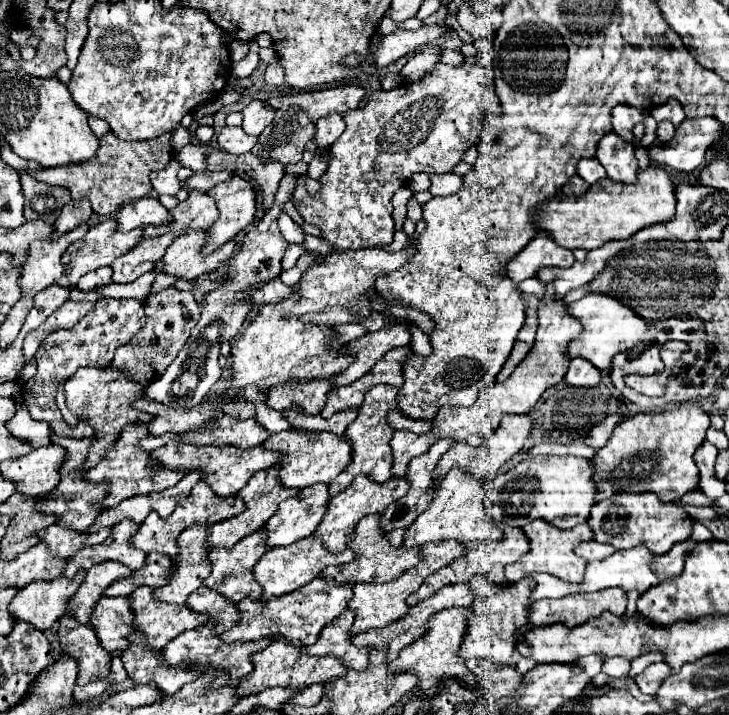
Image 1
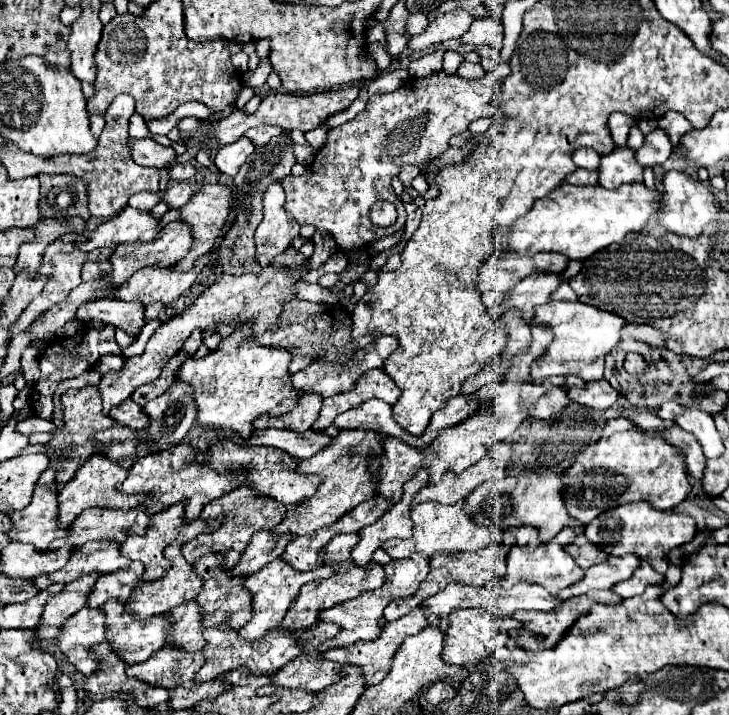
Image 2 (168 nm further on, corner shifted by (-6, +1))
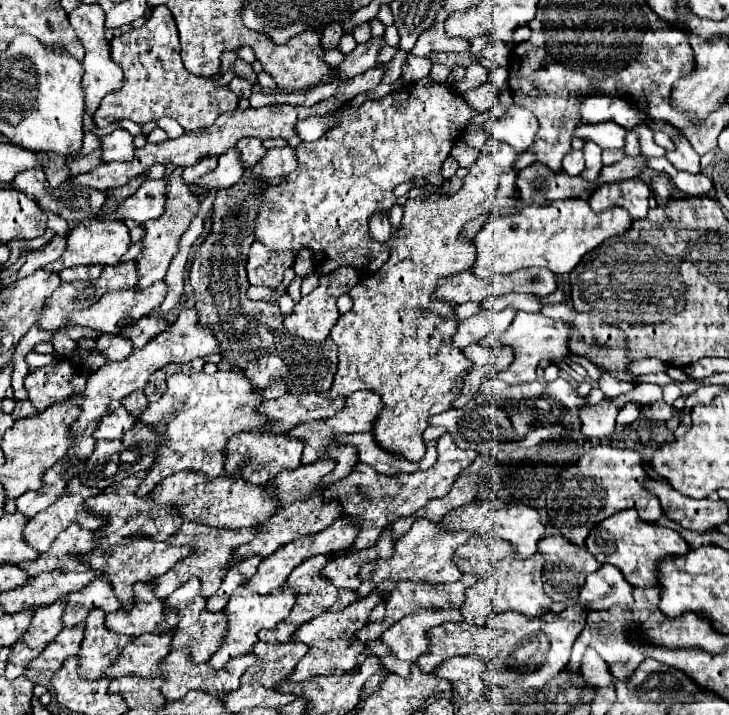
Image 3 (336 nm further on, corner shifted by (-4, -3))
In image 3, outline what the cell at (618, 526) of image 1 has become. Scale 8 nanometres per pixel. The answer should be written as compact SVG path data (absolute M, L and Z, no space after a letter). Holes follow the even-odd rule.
M626 509L596 525L586 539L586 549L600 563L618 567L632 587L654 587L658 561L666 555L684 555L688 551L688 545L680 537L680 533L654 523L644 523L638 519L638 513L634 509Z

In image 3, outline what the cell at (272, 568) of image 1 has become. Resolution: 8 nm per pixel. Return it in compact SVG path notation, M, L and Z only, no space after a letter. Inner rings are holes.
M238 587L232 595L230 595L230 601L228 605L224 607L224 613L228 617L228 629L224 633L224 639L222 639L222 645L218 647L218 651L208 659L208 665L218 671L222 669L230 659L238 657L238 655L246 655L250 651L250 647L258 641L258 631L260 629L274 629L274 625L278 625L282 619L288 617L292 605L294 605L294 591L290 589L280 589L280 591L274 591L270 595L254 595L250 593L250 589L246 587Z

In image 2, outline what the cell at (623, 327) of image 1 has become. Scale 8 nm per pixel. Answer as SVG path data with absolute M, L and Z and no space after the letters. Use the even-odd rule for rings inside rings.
M550 301L536 309L536 317L530 325L546 325L554 331L554 343L536 363L532 363L532 377L544 381L552 375L578 375L584 381L592 381L603 378L605 356L618 345L620 333L628 321L580 301Z

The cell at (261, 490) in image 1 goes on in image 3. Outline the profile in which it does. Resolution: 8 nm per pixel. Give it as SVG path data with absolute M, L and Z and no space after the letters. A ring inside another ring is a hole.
M184 521L178 529L178 533L170 535L168 543L170 545L176 545L176 547L182 547L182 545L188 545L192 549L192 555L178 561L176 567L168 573L164 573L162 577L156 577L154 583L154 595L158 599L166 599L172 591L176 591L182 583L186 583L192 575L200 579L202 583L202 597L208 599L210 595L216 593L216 589L220 587L222 583L222 577L226 575L224 571L224 565L230 561L230 555L232 555L232 549L236 545L242 545L242 543L248 543L254 539L254 531L252 529L240 529L240 531L218 531L218 529L210 529L210 527L204 527L204 525L196 525L196 523L190 523L190 521Z

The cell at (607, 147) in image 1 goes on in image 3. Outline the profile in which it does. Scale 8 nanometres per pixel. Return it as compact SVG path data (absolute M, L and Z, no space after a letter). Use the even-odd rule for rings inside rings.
M628 179L628 181L598 187L588 201L594 211L610 209L612 205L622 205L630 213L630 217L636 221L646 217L648 197L650 197L648 185L644 185L640 179Z

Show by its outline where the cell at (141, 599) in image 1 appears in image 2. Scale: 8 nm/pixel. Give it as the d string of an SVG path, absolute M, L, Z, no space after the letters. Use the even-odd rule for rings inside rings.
M116 599L104 603L104 613L106 613L106 625L108 625L108 641L112 643L112 649L130 665L146 661L154 651L162 649L170 641L170 631L172 631L172 621L170 615L160 615L160 617L150 617L140 621L140 617L132 617L126 609L126 603L120 603Z

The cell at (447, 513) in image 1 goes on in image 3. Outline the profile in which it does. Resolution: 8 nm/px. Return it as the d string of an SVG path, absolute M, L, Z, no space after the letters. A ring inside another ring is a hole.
M418 519L414 521L412 529L396 541L394 545L394 555L386 561L376 561L376 563L364 563L358 571L358 577L362 581L372 581L374 585L378 585L378 589L382 591L384 597L390 595L390 591L384 591L380 587L382 581L426 581L432 585L448 585L448 583L456 583L462 573L458 571L456 563L452 561L454 551L466 543L466 539L470 539L472 535L468 531L458 531L458 533L446 533L440 529L438 523L430 523L426 519Z

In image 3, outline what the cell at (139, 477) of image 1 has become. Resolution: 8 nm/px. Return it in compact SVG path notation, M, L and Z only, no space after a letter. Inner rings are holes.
M72 477L72 479L66 483L64 495L60 495L48 509L40 511L38 515L34 515L34 517L26 523L26 531L24 531L24 535L26 535L26 543L28 543L30 547L34 547L38 553L44 553L44 551L52 545L52 541L56 539L56 535L58 535L60 531L64 531L68 525L78 525L78 527L82 527L82 529L90 529L90 531L98 529L98 527L102 525L104 519L90 517L88 511L84 509L84 501L86 501L88 497L96 495L96 493L98 493L96 489L90 489L90 487L80 485L78 477Z

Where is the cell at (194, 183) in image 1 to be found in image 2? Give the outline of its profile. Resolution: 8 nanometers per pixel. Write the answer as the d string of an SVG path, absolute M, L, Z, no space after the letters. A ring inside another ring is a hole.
M186 181L186 183L174 183L168 187L166 195L164 195L164 201L170 205L170 207L182 207L188 203L188 199L192 197L192 193L204 185L204 181Z

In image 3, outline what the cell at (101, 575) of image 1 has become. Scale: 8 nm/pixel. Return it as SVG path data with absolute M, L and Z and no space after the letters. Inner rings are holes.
M56 601L50 607L40 607L32 615L32 623L28 631L12 645L8 663L6 663L6 677L16 679L24 673L26 665L38 657L44 647L62 631L62 613L64 601Z

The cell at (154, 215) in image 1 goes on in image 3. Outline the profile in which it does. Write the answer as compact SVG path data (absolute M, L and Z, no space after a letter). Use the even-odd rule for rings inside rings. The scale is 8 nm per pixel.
M86 219L76 223L74 229L68 233L68 247L64 255L54 263L46 263L42 269L60 273L62 269L74 265L116 265L128 247L130 247L130 235L128 235L128 227L122 221Z

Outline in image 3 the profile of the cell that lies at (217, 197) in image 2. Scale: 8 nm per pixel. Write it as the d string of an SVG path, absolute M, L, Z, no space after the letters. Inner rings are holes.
M174 169L168 177L168 183L166 183L164 213L158 219L144 223L144 229L146 229L146 233L142 237L144 251L142 251L140 257L136 257L136 269L140 273L140 279L138 279L138 285L136 285L138 289L146 289L148 285L164 279L172 257L178 253L178 241L180 241L182 233L188 229L188 225L190 225L190 221L196 213L198 213L198 197L182 181L182 169Z

